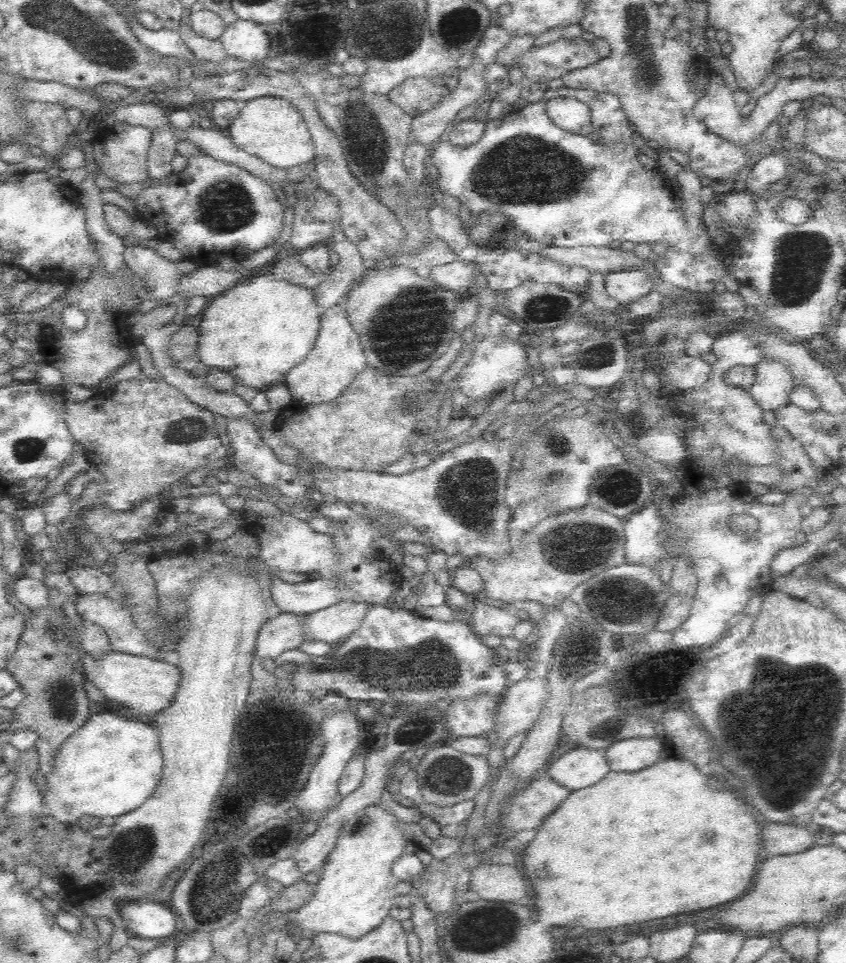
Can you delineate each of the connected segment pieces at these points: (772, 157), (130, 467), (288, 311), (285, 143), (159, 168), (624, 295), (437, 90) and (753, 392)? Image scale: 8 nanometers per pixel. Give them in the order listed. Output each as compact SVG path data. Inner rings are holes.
M771 153L758 160L747 176L748 190L751 190L755 196L760 196L764 190L769 188L770 184L774 184L778 180L786 181L786 168L788 168L786 157L778 153Z
M141 373L136 378L119 382L105 392L99 403L90 399L73 402L67 396L64 399L68 430L74 440L84 447L87 460L92 462L92 466L96 464L96 468L102 472L102 480L90 482L81 496L74 500L68 516L60 523L60 534L67 535L72 527L76 527L80 512L92 503L102 503L102 506L115 511L130 510L141 500L153 498L170 490L172 484L183 482L192 470L206 467L211 460L228 456L222 440L218 437L214 414L190 402L174 385L163 381L156 382Z
M270 274L238 283L215 296L202 311L202 323L197 328L197 356L200 363L208 368L220 368L223 372L232 374L237 383L254 389L262 389L270 384L284 384L288 372L312 351L320 329L320 312L314 291Z
M256 98L248 104L240 102L236 106L232 100L218 100L209 110L209 118L220 128L229 127L232 142L236 147L264 162L288 170L292 166L306 164L314 158L314 142L302 115L290 102L282 98Z
M170 127L153 130L152 143L147 153L147 176L149 180L172 173L172 158L177 154L177 142Z
M626 269L607 274L605 288L612 300L626 306L646 296L653 288L651 275L644 270Z
M457 73L428 77L406 78L387 94L392 103L413 117L434 108L445 96L451 95L458 84Z
M766 360L757 366L754 384L747 394L751 395L764 411L778 412L780 408L790 404L790 396L795 388L795 378L784 364L776 360Z

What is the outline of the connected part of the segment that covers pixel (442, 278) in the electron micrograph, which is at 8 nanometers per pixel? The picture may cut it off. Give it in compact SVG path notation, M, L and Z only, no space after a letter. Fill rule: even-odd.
M457 258L454 262L432 268L428 278L432 279L438 287L460 295L468 292L471 288L475 288L474 275L477 273L478 270L476 270L474 263Z

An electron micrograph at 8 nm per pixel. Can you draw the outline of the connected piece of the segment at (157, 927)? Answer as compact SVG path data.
M164 900L126 902L118 911L130 936L141 939L160 940L170 936L179 926L178 918L165 905Z

